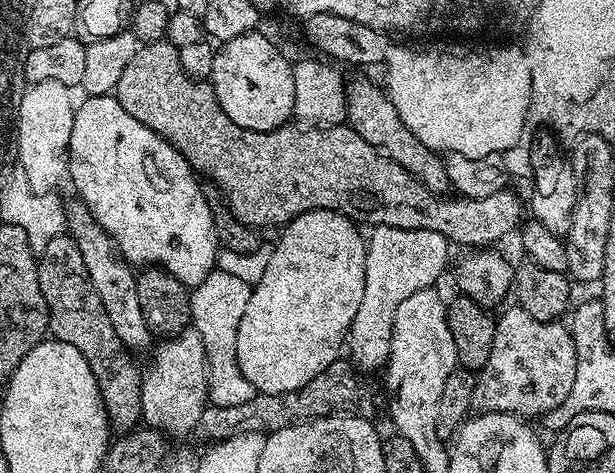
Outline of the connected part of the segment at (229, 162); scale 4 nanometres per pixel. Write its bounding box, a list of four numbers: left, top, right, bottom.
[115,40,523,248]

